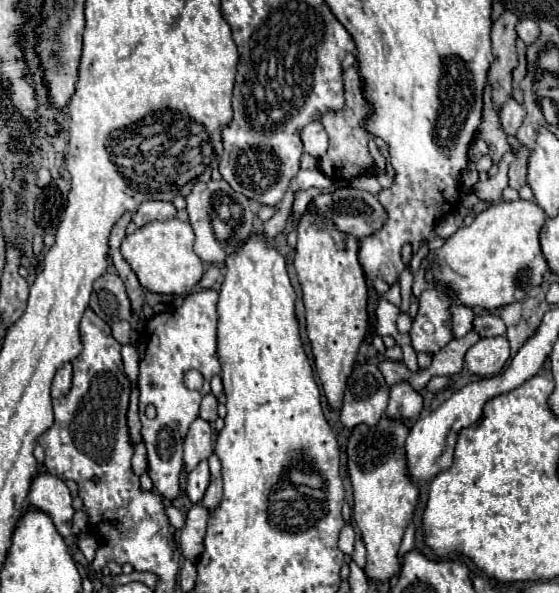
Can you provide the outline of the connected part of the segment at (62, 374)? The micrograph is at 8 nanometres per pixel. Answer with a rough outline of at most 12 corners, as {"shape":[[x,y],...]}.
{"shape":[[71,364],[53,376],[51,398],[65,396],[71,386]]}

